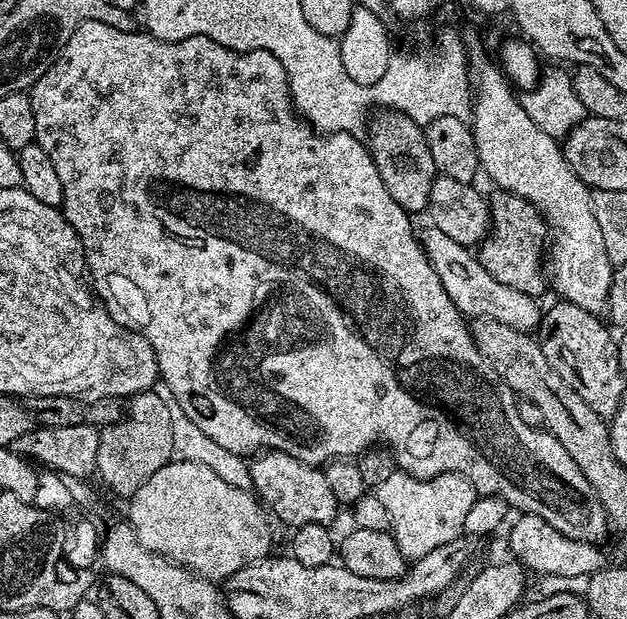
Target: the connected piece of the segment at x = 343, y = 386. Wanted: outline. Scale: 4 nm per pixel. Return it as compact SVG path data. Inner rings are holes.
M84 22L79 24L79 28L75 28L75 32L71 32L71 40L67 40L65 45L61 47L61 53L53 61L53 67L43 76L37 78L37 82L28 91L28 96L31 100L31 112L35 112L35 141L37 145L43 148L43 152L47 152L47 156L51 156L51 164L55 164L55 172L59 175L59 184L63 184L63 200L60 209L63 211L65 219L73 225L75 232L81 238L81 246L85 250L87 278L92 289L95 291L101 305L109 311L109 315L119 325L134 330L136 334L141 334L147 340L147 344L151 344L151 348L155 352L157 373L160 381L163 386L165 382L166 388L169 389L170 395L168 394L168 397L177 402L179 408L183 408L183 412L187 412L187 420L191 420L191 424L197 425L204 435L211 437L216 444L220 444L223 448L227 448L228 452L238 455L253 456L260 450L281 450L287 456L294 457L295 460L302 461L305 465L318 468L338 460L356 459L365 451L384 444L392 451L396 465L404 473L412 474L414 478L434 478L440 474L462 474L477 489L478 495L502 498L514 511L521 514L534 514L543 520L547 520L547 524L551 524L551 528L563 532L563 536L571 536L571 540L601 544L604 543L603 540L608 536L609 530L611 534L611 523L608 514L605 513L605 509L601 506L601 501L597 499L597 493L593 491L591 484L587 484L587 476L583 476L579 464L575 464L575 460L567 452L567 448L563 448L563 444L559 444L559 440L555 435L546 432L544 429L532 430L530 426L523 424L523 420L519 420L519 412L517 411L519 402L513 393L513 389L501 379L499 372L495 372L495 368L489 365L489 359L482 354L473 339L472 333L470 333L471 326L466 315L462 314L459 308L455 308L451 296L447 296L447 288L443 288L441 277L435 272L432 264L429 263L429 257L425 254L425 248L421 244L420 237L416 233L413 235L414 219L399 204L395 204L391 192L387 192L383 180L379 180L379 172L375 168L373 157L369 155L368 145L355 134L327 134L314 130L312 125L297 113L293 105L293 97L289 91L289 74L274 54L266 50L232 50L219 45L218 42L211 40L207 36L191 36L187 40L164 42L158 38L152 38L147 32L138 32L137 30L119 32L119 28L111 28L111 24ZM235 190L240 194L249 194L250 197L273 200L277 209L288 213L293 218L293 222L301 222L301 226L305 226L305 230L313 230L313 234L317 234L317 238L321 238L321 246L325 246L325 254L329 254L329 250L333 250L333 246L337 246L337 250L341 250L341 254L353 254L353 258L357 258L357 266L345 266L345 270L341 270L341 290L337 290L337 294L333 294L333 286L329 286L329 290L325 290L325 286L309 288L307 284L297 284L297 286L293 284L293 286L285 288L281 284L271 284L271 282L281 282L281 270L277 266L271 266L267 260L259 258L257 254L243 254L241 244L237 244L237 236L235 236L237 232L235 230L231 232L231 228L225 226L225 220L221 220L221 216L223 216L221 198L225 196L226 191ZM313 318L325 322L327 328L333 330L333 342L331 340L311 340L313 334L309 334L307 328L309 328L309 320L313 320Z

